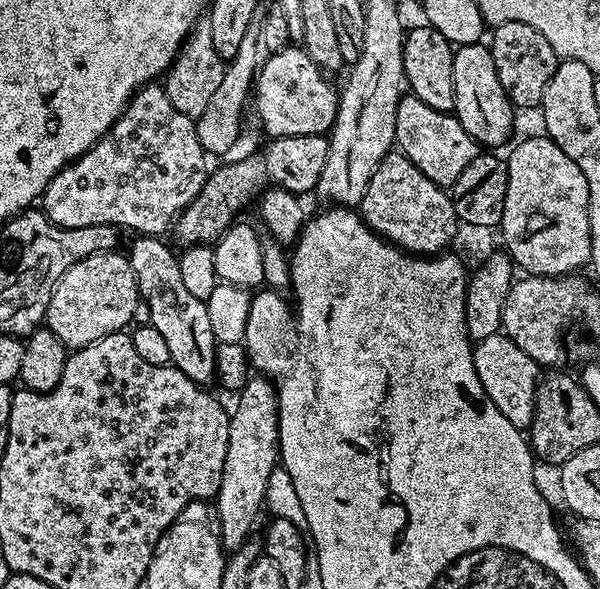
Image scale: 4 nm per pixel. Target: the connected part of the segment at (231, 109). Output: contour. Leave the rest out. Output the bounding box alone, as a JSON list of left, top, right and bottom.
[195,29,262,155]

